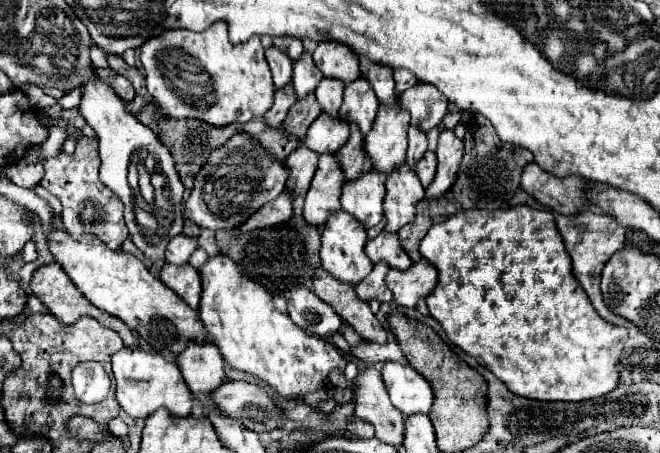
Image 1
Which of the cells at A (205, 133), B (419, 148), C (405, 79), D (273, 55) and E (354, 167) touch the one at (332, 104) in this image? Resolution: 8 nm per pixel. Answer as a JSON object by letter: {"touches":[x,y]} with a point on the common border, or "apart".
{"A":"apart","B":"apart","C":"apart","D":"apart","E":"apart"}

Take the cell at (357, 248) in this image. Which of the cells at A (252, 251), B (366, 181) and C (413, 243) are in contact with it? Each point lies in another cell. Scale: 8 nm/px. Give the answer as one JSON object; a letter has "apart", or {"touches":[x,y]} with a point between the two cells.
{"A":{"touches":[319,247]},"B":{"touches":[355,217]},"C":"apart"}

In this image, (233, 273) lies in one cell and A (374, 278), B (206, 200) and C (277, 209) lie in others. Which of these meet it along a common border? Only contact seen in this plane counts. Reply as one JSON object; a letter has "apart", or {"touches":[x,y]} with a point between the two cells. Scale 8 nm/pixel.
{"A":"apart","B":"apart","C":"apart"}

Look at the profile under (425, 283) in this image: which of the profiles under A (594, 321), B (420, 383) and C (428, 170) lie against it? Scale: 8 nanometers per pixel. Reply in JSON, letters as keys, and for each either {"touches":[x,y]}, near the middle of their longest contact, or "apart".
{"A":{"touches":[437,275]},"B":"apart","C":"apart"}

